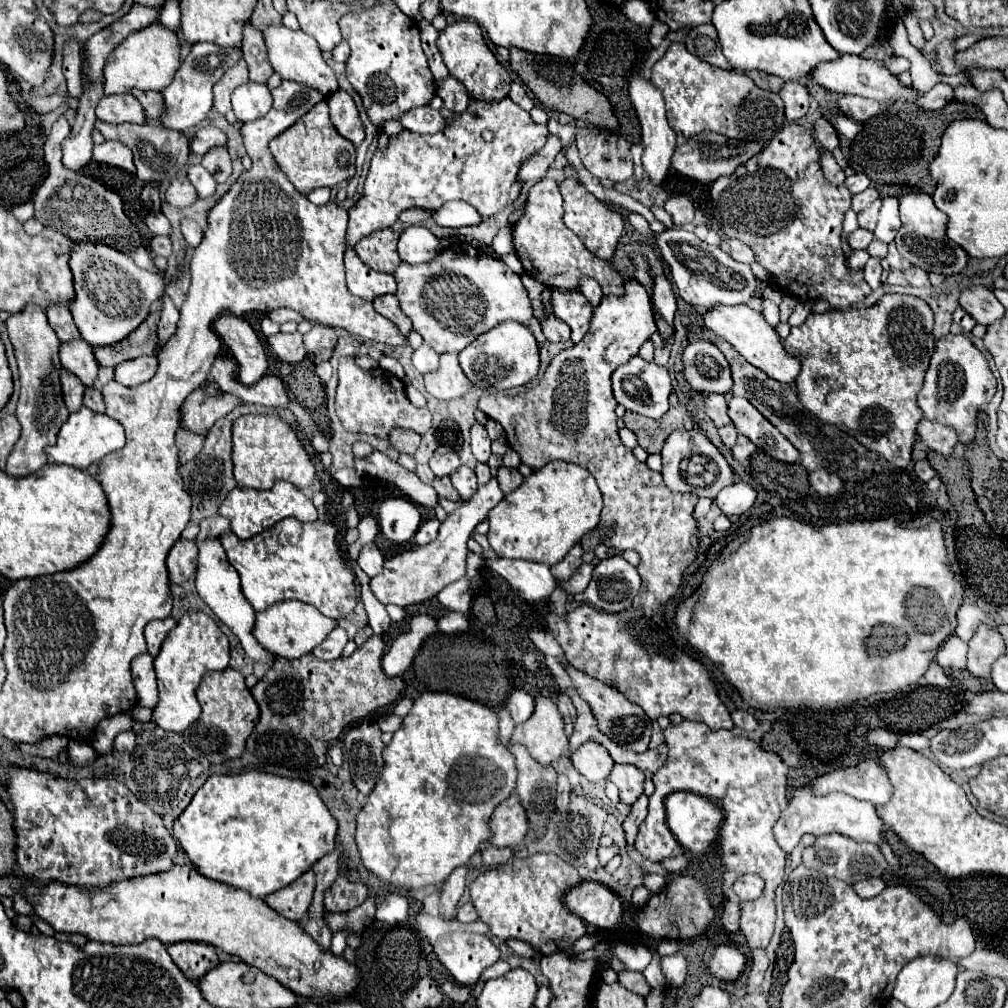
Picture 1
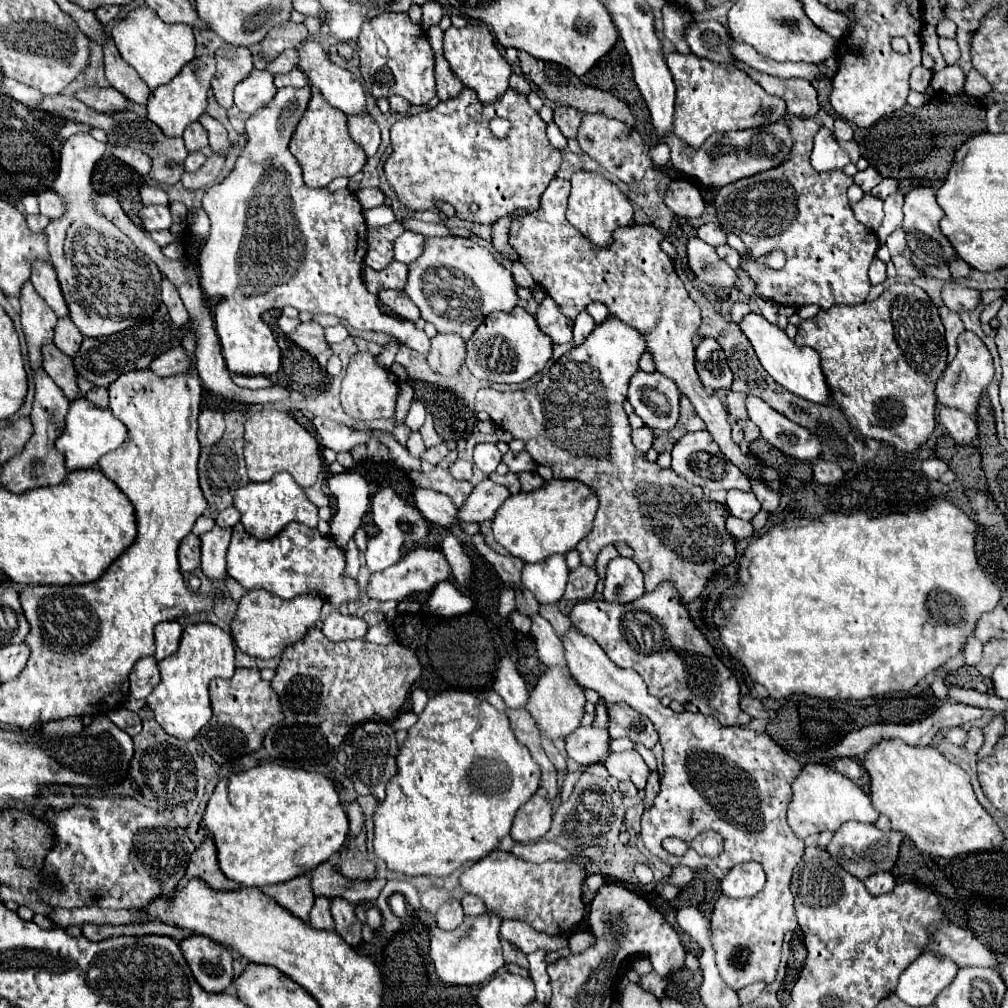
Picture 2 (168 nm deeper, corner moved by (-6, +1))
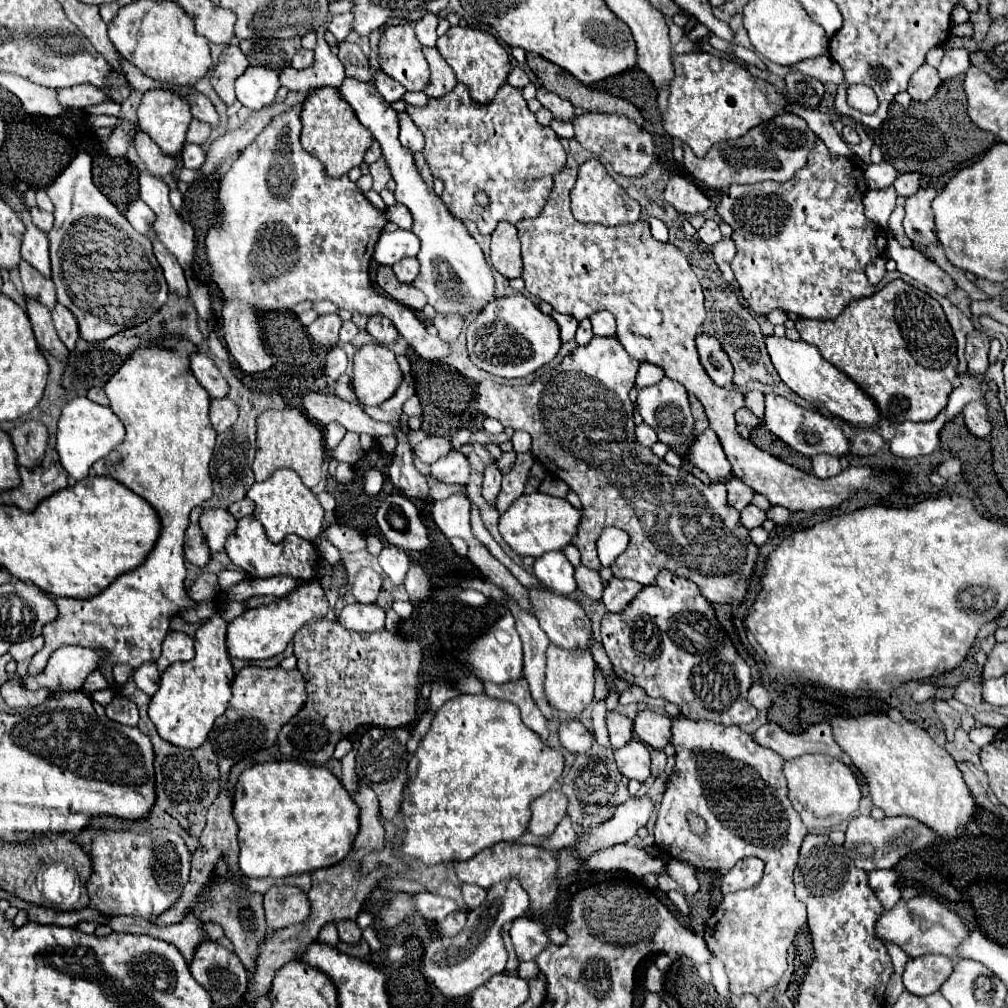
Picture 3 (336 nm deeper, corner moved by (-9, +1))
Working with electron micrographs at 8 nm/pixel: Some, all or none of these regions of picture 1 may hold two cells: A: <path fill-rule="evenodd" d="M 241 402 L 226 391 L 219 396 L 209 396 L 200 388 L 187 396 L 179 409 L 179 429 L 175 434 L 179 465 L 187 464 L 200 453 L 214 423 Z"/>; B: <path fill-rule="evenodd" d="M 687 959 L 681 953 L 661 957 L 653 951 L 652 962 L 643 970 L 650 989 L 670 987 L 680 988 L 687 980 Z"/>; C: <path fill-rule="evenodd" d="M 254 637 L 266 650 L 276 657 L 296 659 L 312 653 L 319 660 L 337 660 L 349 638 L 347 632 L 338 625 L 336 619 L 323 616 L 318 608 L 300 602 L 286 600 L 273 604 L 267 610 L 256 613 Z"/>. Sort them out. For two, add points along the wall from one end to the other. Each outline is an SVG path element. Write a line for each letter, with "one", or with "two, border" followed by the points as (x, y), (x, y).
A: two, border (179, 428), (182, 427), (204, 437)
B: two, border (661, 957), (659, 966), (664, 985)
C: two, border (338, 627), (336, 626), (311, 652)

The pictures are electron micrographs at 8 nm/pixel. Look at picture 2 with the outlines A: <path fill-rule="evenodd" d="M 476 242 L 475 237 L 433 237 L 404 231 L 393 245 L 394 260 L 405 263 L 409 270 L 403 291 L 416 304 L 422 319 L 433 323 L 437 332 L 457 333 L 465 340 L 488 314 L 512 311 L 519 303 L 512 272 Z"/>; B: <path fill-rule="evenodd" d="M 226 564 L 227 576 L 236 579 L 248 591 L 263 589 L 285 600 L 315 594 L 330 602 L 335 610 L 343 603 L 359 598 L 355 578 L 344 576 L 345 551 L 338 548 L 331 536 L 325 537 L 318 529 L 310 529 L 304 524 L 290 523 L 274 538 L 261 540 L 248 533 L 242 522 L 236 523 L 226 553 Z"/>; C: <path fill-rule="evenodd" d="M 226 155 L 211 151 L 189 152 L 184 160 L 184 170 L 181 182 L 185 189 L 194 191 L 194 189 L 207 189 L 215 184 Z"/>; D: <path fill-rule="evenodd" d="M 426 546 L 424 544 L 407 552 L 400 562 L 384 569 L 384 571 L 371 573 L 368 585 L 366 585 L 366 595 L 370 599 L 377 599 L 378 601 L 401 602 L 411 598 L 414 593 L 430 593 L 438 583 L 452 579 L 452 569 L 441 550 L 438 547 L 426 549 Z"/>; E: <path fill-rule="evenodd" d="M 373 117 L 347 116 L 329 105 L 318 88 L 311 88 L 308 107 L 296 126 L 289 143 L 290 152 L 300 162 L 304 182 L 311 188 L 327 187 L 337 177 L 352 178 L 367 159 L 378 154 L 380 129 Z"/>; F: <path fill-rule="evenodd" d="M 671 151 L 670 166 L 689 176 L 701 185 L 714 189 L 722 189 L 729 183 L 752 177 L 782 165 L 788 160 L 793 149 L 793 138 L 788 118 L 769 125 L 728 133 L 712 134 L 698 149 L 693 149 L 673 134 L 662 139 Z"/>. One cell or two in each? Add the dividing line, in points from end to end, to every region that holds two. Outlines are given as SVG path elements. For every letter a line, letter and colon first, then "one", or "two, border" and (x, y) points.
A: two, border (425, 236), (421, 253), (406, 265)
B: one
C: two, border (206, 151), (204, 162), (194, 171), (185, 172)
D: one
E: two, border (347, 116), (346, 122), (349, 136), (369, 157)
F: one

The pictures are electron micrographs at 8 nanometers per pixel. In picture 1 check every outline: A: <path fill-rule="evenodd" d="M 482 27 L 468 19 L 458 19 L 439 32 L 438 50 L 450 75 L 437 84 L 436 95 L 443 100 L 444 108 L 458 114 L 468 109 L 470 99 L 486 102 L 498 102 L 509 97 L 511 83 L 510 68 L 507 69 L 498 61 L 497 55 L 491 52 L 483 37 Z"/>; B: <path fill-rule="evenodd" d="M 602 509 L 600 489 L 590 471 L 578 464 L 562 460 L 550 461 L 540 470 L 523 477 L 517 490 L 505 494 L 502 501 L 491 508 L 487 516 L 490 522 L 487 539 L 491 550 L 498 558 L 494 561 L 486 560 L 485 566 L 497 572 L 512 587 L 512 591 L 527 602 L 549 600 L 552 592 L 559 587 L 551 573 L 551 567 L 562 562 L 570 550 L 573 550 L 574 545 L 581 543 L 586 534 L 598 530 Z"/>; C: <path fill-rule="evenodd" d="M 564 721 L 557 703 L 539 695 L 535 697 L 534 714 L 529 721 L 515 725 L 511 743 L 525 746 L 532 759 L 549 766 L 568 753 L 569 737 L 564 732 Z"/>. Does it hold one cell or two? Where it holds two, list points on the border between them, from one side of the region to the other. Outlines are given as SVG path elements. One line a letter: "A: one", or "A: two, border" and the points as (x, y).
A: two, border (450, 75), (465, 88), (471, 98)
B: two, border (498, 557), (542, 562), (550, 567)
C: one

